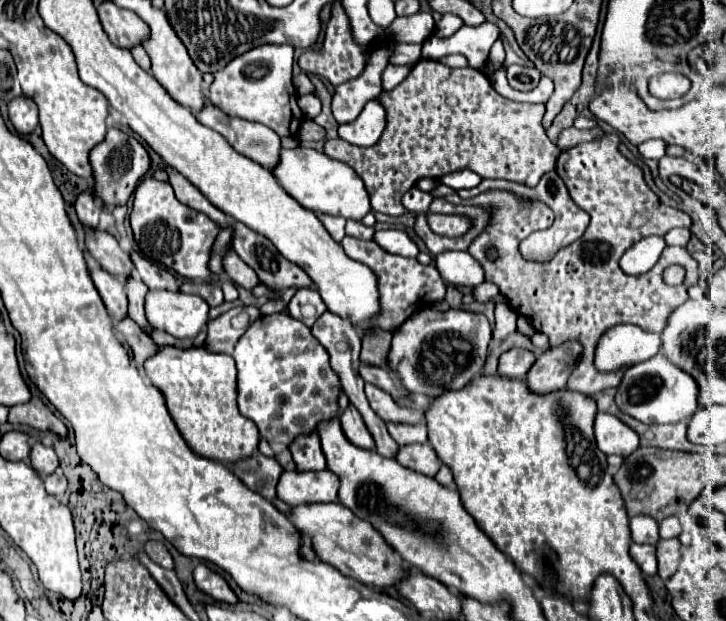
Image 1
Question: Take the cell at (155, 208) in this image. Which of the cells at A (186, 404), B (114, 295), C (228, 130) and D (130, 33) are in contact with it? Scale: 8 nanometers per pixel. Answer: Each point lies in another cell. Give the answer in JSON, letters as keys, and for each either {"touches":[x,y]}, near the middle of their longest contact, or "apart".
{"A":"apart","B":"apart","C":"apart","D":"apart"}

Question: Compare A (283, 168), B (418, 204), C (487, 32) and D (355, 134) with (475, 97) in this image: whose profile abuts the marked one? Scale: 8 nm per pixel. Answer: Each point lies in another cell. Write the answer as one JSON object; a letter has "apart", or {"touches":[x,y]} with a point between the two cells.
{"A":{"touches":[356,174]},"B":{"touches":[403,194]},"C":{"touches":[474,67]},"D":{"touches":[380,135]}}

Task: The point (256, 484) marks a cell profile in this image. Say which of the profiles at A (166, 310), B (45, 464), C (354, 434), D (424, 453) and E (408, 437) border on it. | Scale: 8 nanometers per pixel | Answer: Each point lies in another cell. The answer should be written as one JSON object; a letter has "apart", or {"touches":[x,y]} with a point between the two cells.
{"A":"apart","B":"apart","C":"apart","D":"apart","E":"apart"}

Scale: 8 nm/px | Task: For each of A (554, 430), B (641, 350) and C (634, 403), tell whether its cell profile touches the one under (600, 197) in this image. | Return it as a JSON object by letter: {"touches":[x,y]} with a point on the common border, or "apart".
{"A":{"touches":[578,391]},"B":{"touches":[611,328]},"C":{"touches":[622,377]}}

